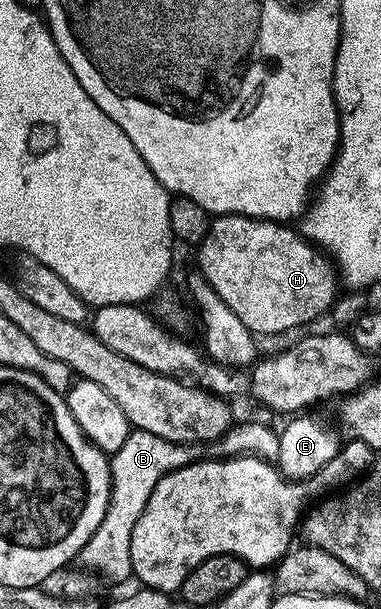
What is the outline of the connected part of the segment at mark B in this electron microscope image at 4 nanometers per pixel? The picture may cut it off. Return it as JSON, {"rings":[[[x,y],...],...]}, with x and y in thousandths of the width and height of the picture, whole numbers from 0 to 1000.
{"rings":[[[633,693],[614,695],[601,708],[580,719],[551,726],[522,724],[517,727],[454,727],[438,721],[417,719],[407,713],[365,704],[346,704],[333,718],[328,731],[302,742],[286,755],[291,764],[291,808],[289,821],[281,824],[278,841],[265,860],[255,864],[226,893],[215,897],[202,911],[210,928],[228,936],[244,938],[252,944],[297,949],[312,956],[336,952],[346,947],[346,911],[339,910],[339,897],[346,895],[346,870],[360,851],[378,841],[381,826],[391,821],[409,791],[449,770],[483,768],[491,764],[512,762],[520,755],[543,754],[596,754],[598,749],[617,747],[672,747],[690,755],[722,759],[732,749],[732,709],[685,693]]]}

